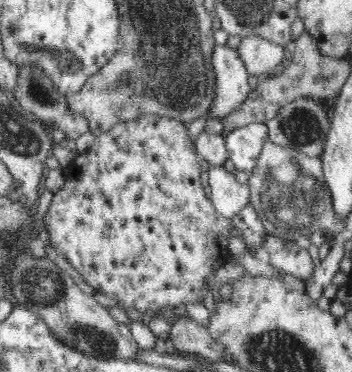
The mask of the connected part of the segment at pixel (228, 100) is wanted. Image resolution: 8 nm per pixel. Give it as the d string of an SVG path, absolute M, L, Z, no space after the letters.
M227 45L215 46L212 52L211 62L215 71L215 103L209 116L201 116L201 120L186 122L189 130L189 138L195 141L199 133L204 129L209 119L221 120L229 116L229 112L235 112L247 98L250 92L248 70L241 60L238 50Z

